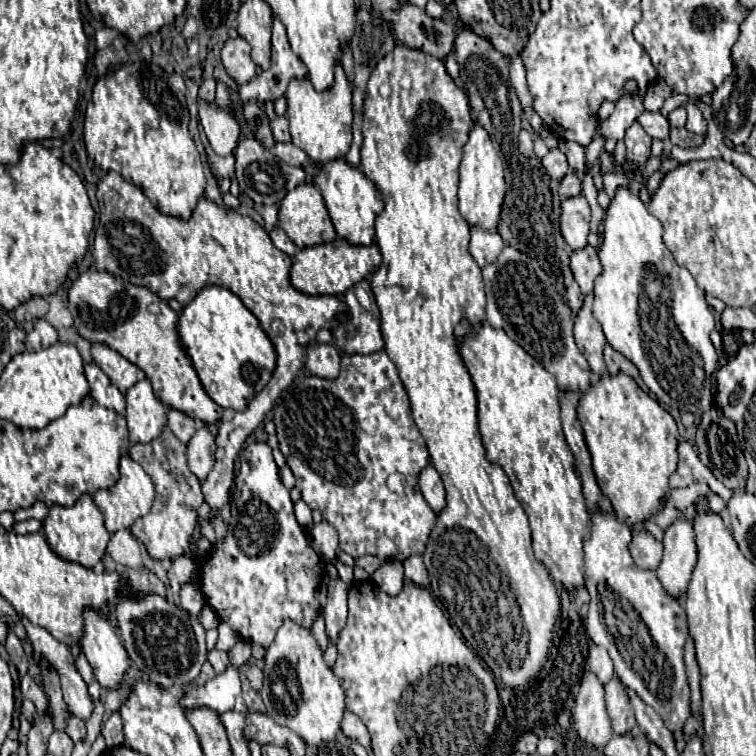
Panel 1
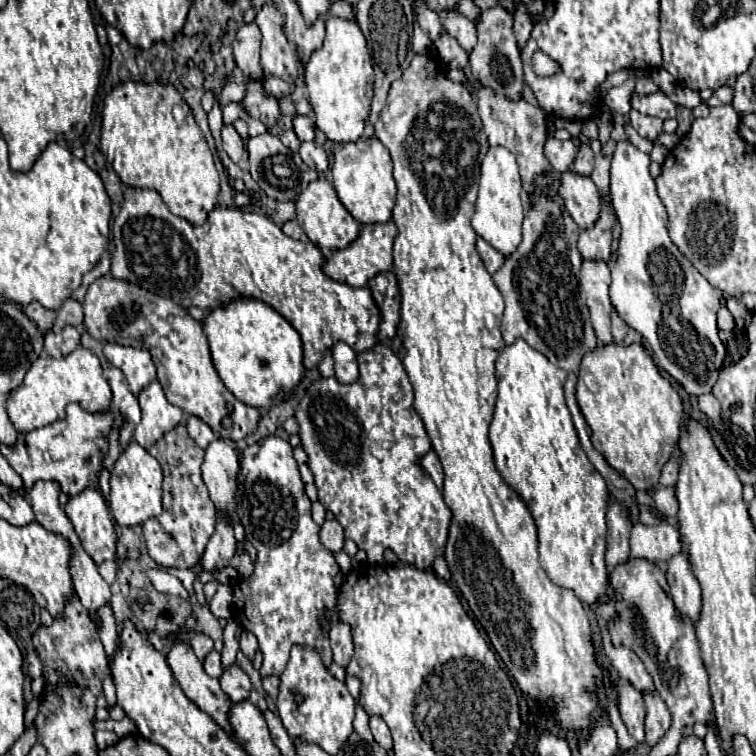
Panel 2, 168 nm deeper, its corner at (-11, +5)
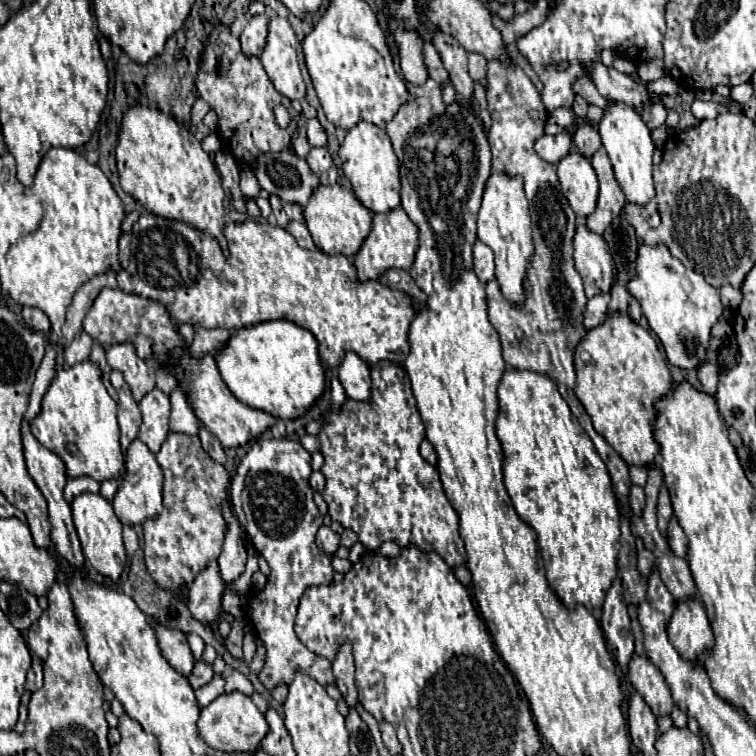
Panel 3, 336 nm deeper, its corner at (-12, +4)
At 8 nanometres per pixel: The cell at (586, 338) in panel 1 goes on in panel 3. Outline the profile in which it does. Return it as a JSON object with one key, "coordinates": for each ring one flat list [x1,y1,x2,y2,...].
{"coordinates":[[582,223,574,235,574,261,584,279,586,297,592,299,600,293,608,293,612,287,612,255,604,239,588,231]]}

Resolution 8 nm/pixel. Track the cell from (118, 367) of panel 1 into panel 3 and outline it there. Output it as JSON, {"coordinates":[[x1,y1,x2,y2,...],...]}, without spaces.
{"coordinates":[[120,343,120,345,106,347,106,359,112,369,122,371,136,401,140,401,148,391,156,387,154,365,148,361,142,361,136,355,136,349,132,343]]}

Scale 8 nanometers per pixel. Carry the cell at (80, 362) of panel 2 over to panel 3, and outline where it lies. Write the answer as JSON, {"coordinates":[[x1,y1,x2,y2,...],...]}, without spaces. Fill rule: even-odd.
{"coordinates":[[82,361,72,367,58,367,48,391,42,397,40,413,30,419,30,431,40,445,60,455,66,463,68,477,88,475,96,481,120,477,124,459,118,443,116,403,102,383,102,371,94,361],[66,443,76,443,78,453,68,453]]}

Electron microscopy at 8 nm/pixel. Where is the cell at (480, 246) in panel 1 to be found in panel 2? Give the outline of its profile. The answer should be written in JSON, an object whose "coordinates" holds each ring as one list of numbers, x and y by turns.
{"coordinates":[[481,236,477,238,477,252,479,252,479,256,481,256,483,264,485,264,485,270,487,270,489,274,497,272,497,270,501,268,501,264,505,262,505,256,499,254,499,252,497,252,489,242,485,242]]}

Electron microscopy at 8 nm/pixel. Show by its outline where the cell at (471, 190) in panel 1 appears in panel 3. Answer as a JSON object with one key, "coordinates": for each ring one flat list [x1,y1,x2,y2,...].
{"coordinates":[[492,173,484,187,484,197,478,213,478,239,494,251,496,279,502,293,512,303,520,303,524,297,522,281,526,275,526,259,532,255,532,229,528,215,528,201,524,197,524,181,520,175]]}

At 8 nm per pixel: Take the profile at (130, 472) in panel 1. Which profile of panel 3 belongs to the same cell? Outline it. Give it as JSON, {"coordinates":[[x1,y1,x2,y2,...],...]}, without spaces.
{"coordinates":[[134,439,132,445,126,451,126,473,122,479,122,485,116,491,116,497,112,501,114,513,120,519,122,525,136,525,144,519,156,517,162,513,162,469,154,459,154,453,140,441]]}

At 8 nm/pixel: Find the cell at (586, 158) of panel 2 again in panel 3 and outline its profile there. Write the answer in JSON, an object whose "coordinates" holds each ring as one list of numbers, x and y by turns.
{"coordinates":[[590,123,580,125,578,131,574,133,574,147,576,147,576,151,578,151,580,155,584,155,586,159,590,159,590,157,602,147,600,135,598,135,596,127,590,125]]}

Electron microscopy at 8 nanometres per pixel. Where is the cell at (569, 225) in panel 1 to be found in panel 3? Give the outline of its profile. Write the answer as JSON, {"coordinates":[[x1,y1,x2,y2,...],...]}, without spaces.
{"coordinates":[[572,151,558,163,558,179,574,213,582,219,592,215,598,199,598,179,590,161]]}

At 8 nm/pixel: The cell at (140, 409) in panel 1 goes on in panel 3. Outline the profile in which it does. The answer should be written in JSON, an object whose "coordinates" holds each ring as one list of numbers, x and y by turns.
{"coordinates":[[152,389,138,405,142,411,138,439,144,441,152,453,158,453,170,433,170,397,160,389]]}

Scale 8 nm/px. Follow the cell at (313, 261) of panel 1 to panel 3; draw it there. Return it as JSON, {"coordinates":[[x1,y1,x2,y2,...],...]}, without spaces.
{"coordinates":[[396,207,384,215,374,215,372,219,372,231,358,249,358,253,352,257,352,263,358,273,358,281,370,281,378,279,384,271,388,269,410,269,412,259,416,253,416,243,418,243,418,231,416,225,404,215,402,207]]}

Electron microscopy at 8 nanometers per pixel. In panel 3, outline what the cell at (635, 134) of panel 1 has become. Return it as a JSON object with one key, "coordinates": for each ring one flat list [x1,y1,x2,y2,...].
{"coordinates":[[654,103,650,109,646,109,642,113,642,119,644,119,644,123,646,123,646,127,650,131,654,131,660,125,664,125,664,121,666,121,666,109,664,109,664,105,662,103]]}

